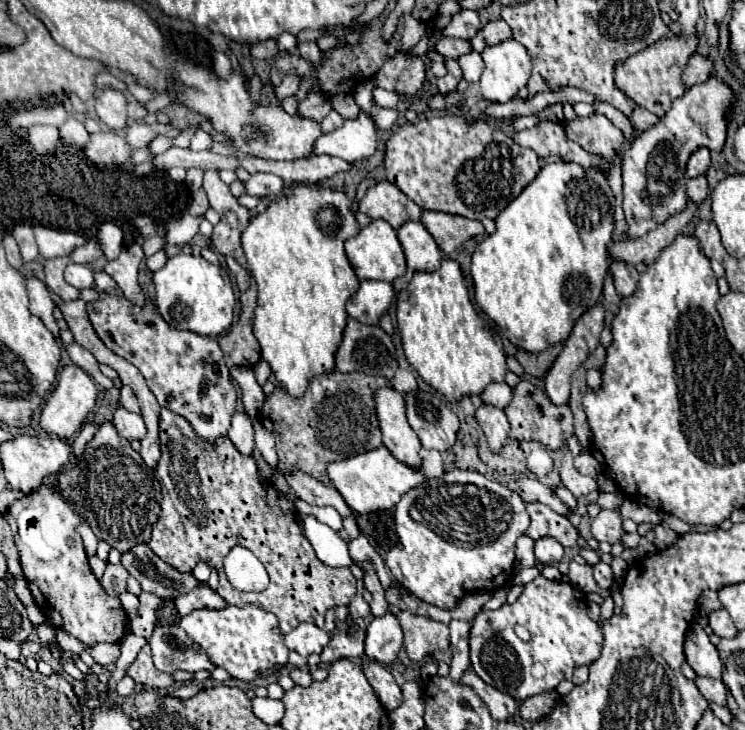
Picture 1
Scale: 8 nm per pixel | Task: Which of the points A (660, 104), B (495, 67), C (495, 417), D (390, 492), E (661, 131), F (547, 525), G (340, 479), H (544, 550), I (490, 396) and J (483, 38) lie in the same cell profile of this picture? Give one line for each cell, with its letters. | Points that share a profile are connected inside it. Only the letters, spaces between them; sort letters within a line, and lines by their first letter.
A
B
C
D G
E
F
H
I
J

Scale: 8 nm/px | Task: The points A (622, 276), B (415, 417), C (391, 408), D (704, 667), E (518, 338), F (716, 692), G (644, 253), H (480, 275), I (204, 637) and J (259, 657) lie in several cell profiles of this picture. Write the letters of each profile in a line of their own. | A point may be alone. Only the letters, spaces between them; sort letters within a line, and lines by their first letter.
A
B
C
D
E H
F
G
I J

